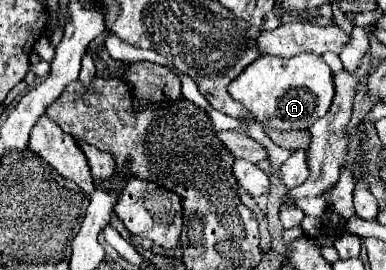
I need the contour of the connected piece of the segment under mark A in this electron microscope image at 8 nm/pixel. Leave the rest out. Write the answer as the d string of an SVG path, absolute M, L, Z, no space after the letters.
M300 54L292 58L260 56L246 70L242 70L242 74L230 84L228 92L266 128L308 130L328 112L334 98L334 84L332 70L316 54Z

